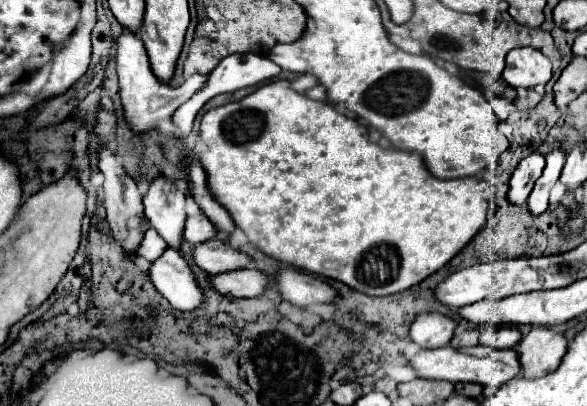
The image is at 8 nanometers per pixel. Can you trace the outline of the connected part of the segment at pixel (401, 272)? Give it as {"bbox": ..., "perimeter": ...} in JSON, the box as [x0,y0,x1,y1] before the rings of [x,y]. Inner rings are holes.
{"bbox":[199,80,493,296],"perimeter":[[[285,80],[269,82],[239,102],[231,102],[227,106],[219,106],[215,110],[205,112],[205,116],[201,120],[201,136],[207,140],[207,148],[199,154],[199,160],[207,172],[209,188],[215,194],[215,198],[229,210],[235,224],[247,234],[247,238],[253,244],[257,244],[265,254],[269,254],[281,262],[287,262],[305,272],[335,278],[367,296],[389,296],[389,294],[403,292],[403,290],[423,282],[427,276],[431,276],[439,268],[443,268],[483,228],[489,198],[493,196],[493,188],[485,180],[479,180],[479,178],[439,180],[427,172],[423,158],[419,154],[381,148],[379,144],[369,142],[367,130],[363,126],[359,126],[357,120],[337,114],[331,104],[305,98],[303,94],[295,92],[291,88],[291,84]]]}

